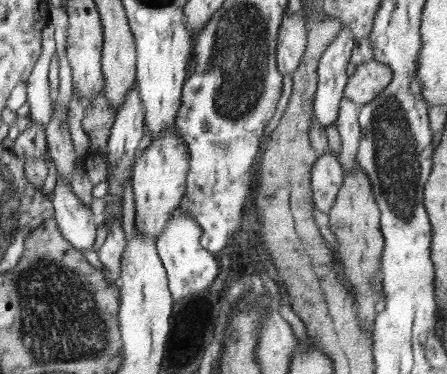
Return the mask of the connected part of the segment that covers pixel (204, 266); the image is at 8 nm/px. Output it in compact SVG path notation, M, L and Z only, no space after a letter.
M180 206L172 212L172 218L168 220L168 226L160 234L157 240L157 251L163 262L168 276L168 288L172 294L174 303L190 294L204 292L210 288L214 278L218 276L218 264L212 252L204 250L200 244L202 228L180 210Z

